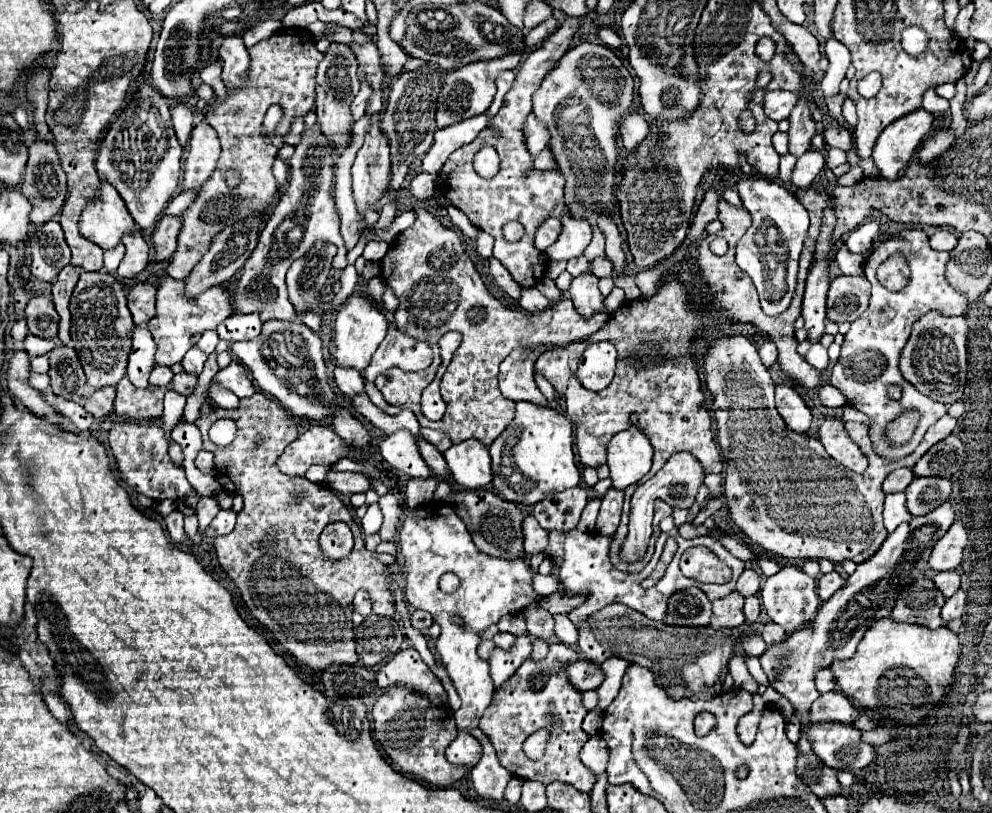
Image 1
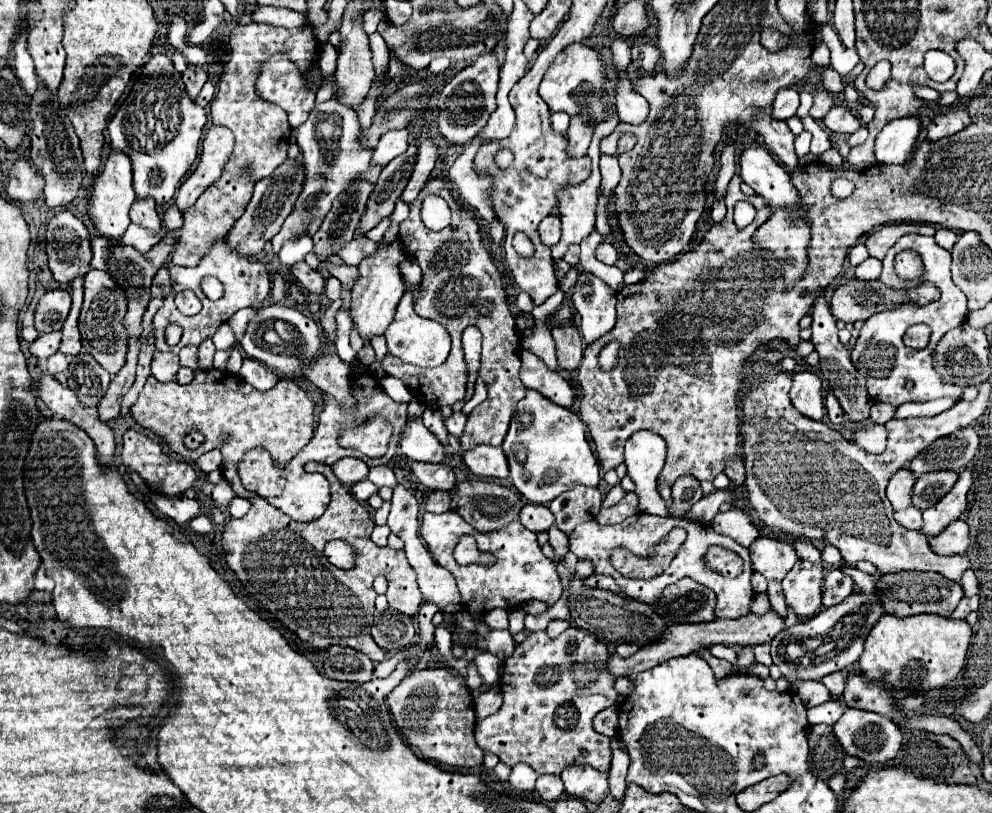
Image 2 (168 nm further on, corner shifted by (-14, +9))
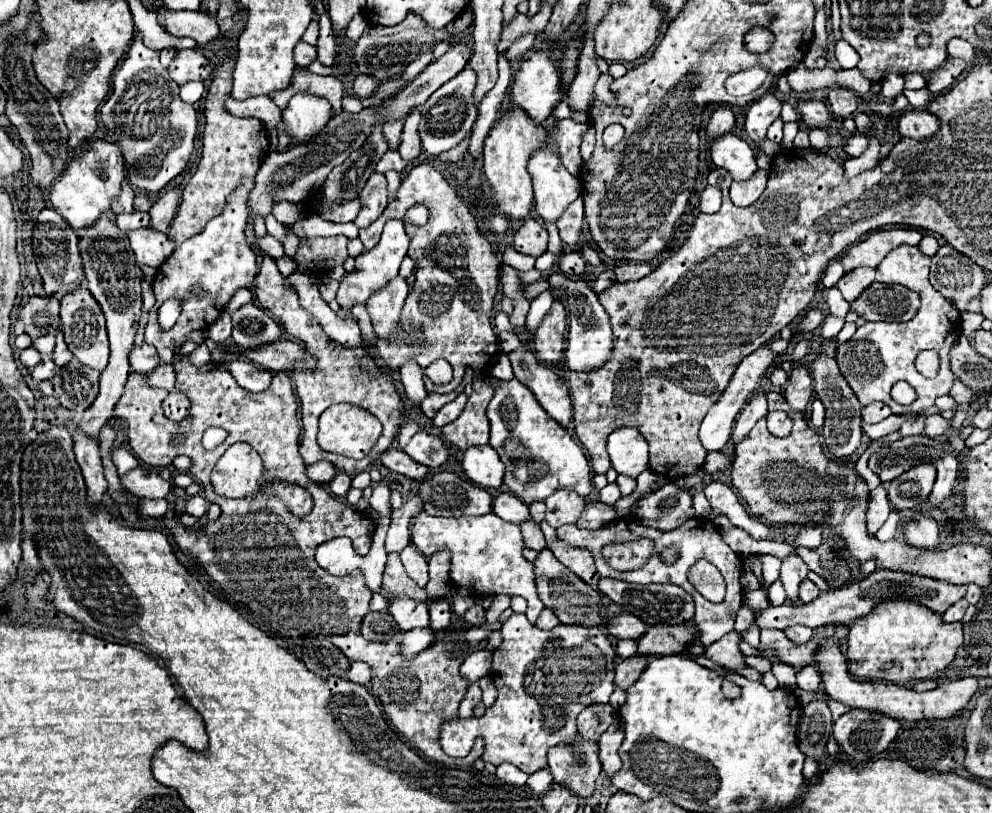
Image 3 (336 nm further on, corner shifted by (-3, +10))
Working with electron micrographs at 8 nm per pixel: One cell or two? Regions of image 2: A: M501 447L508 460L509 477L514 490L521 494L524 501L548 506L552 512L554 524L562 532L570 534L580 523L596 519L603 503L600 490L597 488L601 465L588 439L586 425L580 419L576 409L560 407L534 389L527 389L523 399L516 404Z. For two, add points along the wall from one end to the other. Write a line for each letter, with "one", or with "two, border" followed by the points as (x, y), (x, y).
A: two, border (596, 488), (594, 486), (576, 484), (568, 490), (561, 492), (549, 505)

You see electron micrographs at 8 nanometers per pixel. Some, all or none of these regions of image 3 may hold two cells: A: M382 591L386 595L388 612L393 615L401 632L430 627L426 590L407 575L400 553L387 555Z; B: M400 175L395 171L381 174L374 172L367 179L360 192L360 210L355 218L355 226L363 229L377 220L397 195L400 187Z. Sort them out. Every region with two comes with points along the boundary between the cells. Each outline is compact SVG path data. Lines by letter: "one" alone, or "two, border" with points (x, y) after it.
A: two, border (425, 602), (400, 595), (394, 596), (388, 605)
B: two, border (384, 175), (387, 182), (388, 202)

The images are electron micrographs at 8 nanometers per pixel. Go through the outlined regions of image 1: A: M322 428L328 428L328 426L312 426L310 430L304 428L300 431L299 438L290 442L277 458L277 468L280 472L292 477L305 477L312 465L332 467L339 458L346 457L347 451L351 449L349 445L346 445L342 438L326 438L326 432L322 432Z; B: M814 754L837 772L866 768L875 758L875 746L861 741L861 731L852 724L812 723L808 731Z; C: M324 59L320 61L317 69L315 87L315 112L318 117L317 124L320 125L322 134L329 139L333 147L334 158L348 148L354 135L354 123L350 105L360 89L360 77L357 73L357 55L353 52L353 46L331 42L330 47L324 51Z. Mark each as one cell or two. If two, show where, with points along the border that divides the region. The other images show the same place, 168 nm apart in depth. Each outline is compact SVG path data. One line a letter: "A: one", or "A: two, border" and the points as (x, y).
A: one
B: one
C: one

